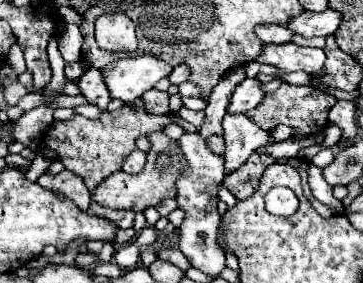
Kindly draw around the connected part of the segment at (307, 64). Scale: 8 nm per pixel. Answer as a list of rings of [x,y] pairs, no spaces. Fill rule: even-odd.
[[[287,42],[279,46],[263,46],[255,62],[275,66],[281,72],[303,70],[309,74],[317,74],[325,64],[325,52],[319,48],[301,48],[293,42]]]

